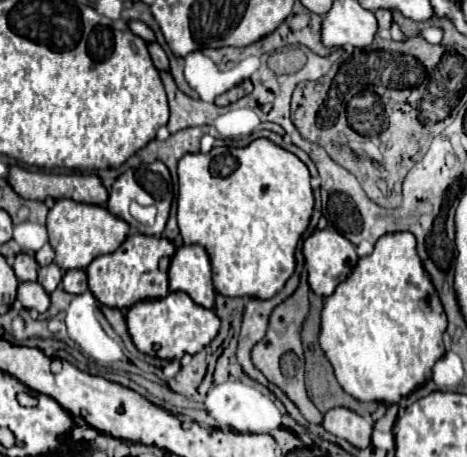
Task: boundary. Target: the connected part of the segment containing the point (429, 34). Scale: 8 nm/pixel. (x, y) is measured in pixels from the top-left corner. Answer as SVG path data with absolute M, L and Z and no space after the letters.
M430 26L421 31L422 37L432 44L438 44L441 42L444 31L441 27Z

